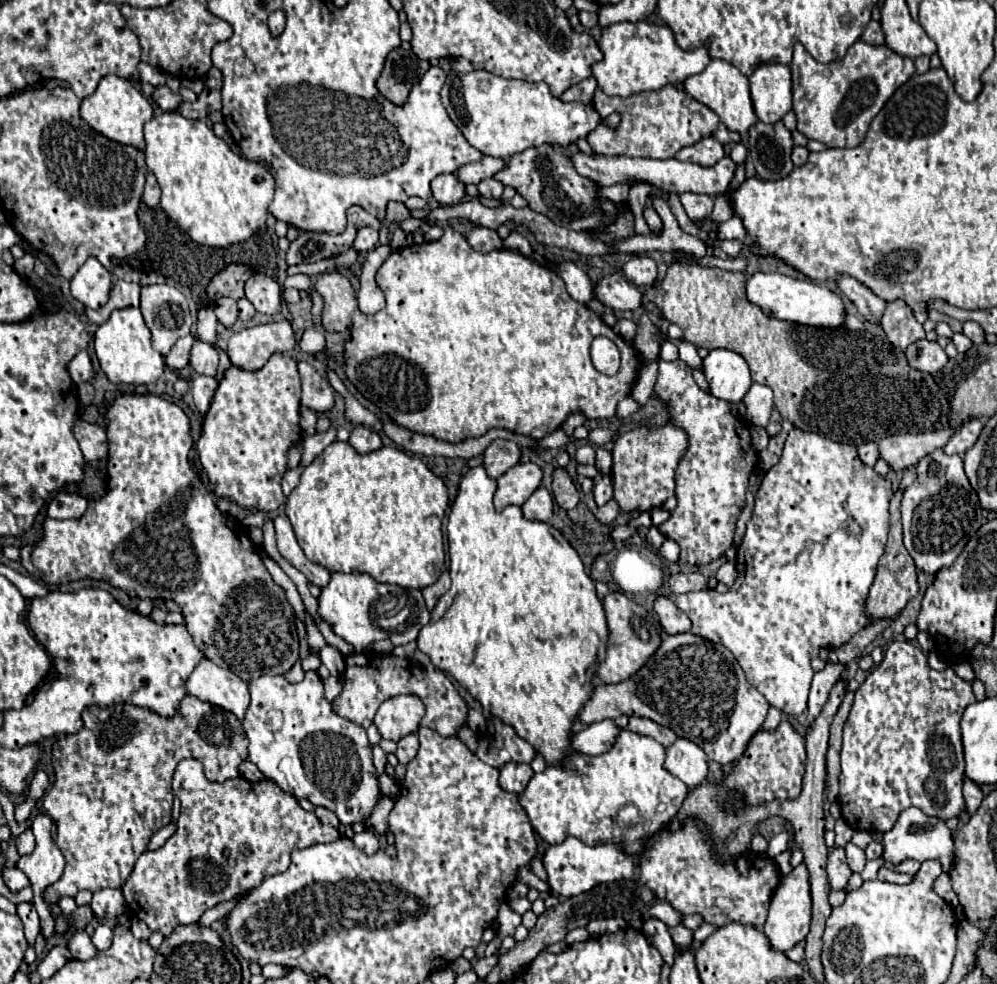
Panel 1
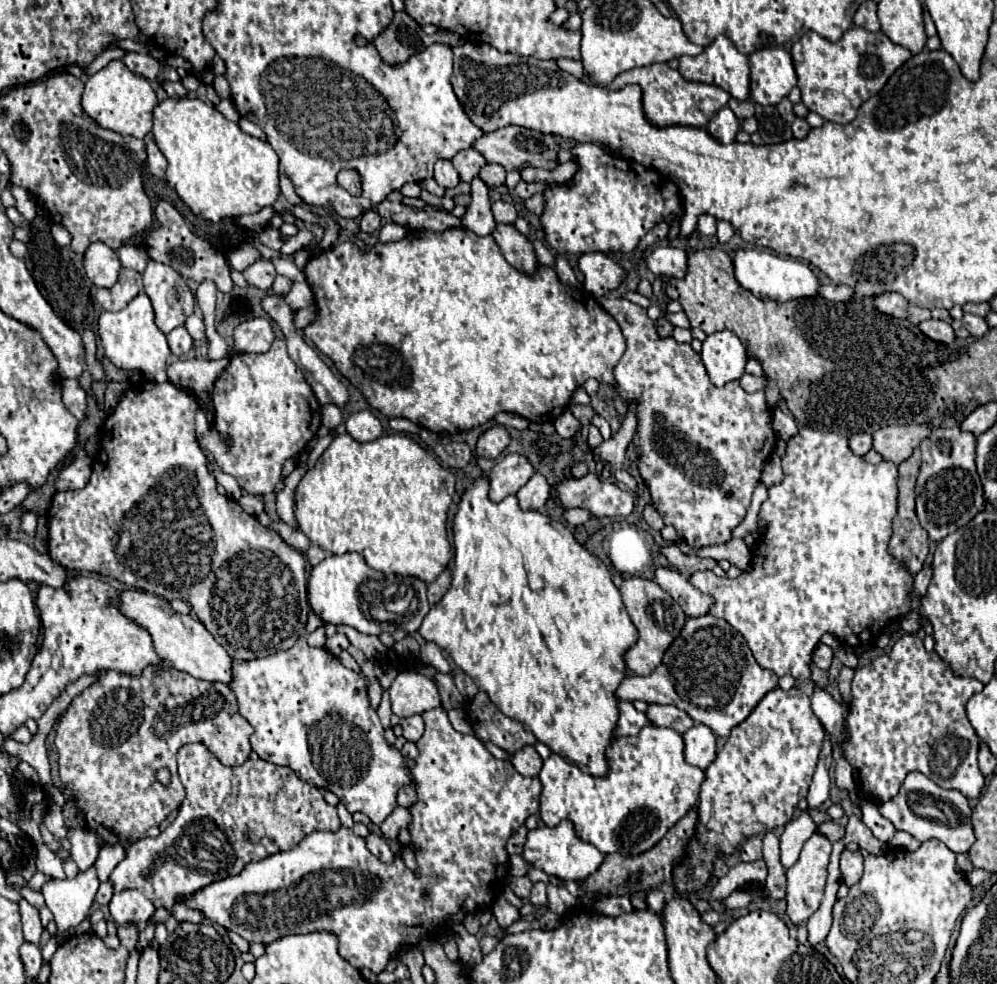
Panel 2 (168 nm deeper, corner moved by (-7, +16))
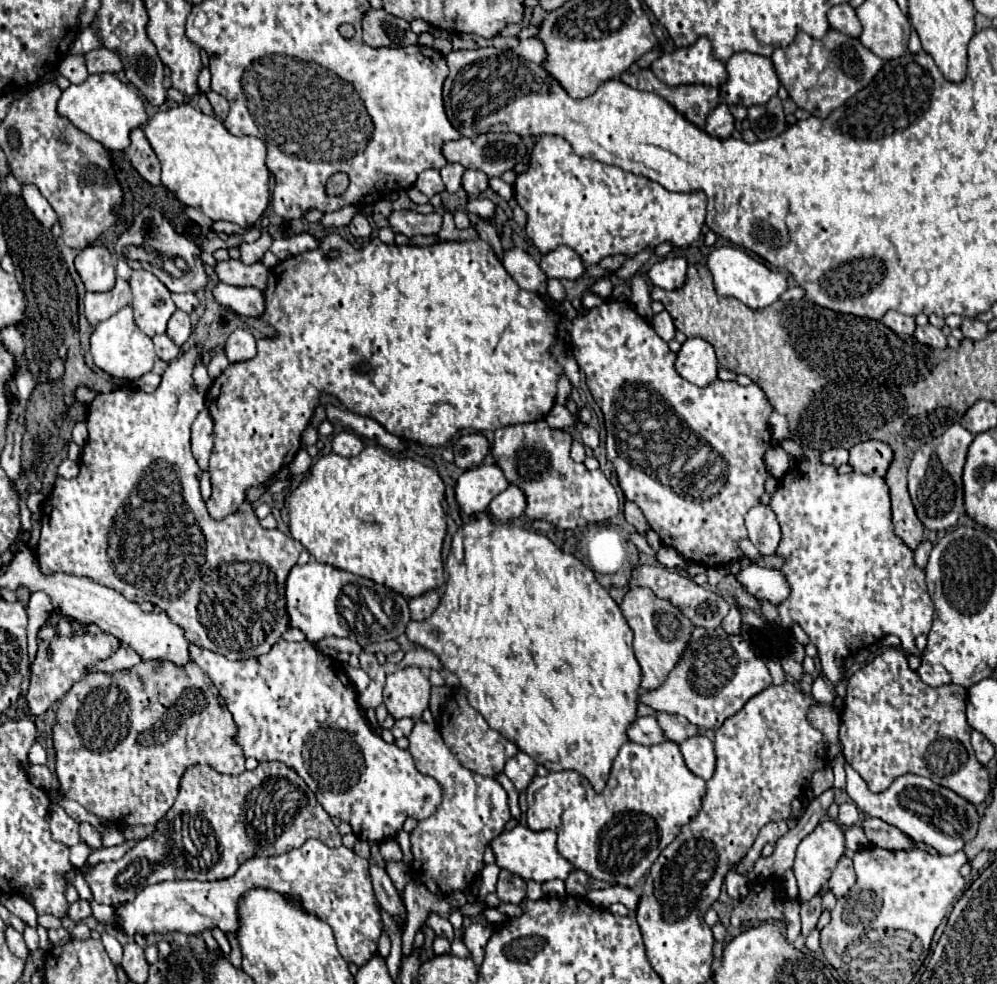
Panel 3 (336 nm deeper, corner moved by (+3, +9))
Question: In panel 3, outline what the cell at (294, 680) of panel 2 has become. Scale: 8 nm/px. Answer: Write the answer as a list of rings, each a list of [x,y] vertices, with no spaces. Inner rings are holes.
[[[278,641],[268,655],[248,661],[230,661],[224,655],[214,655],[212,651],[194,645],[190,645],[190,655],[192,661],[212,679],[216,689],[220,689],[220,695],[238,725],[236,741],[242,745],[244,755],[254,757],[258,763],[280,761],[294,769],[314,791],[326,813],[340,821],[348,821],[358,839],[372,843],[386,841],[394,831],[398,831],[398,827],[402,827],[406,817],[420,821],[436,811],[442,801],[438,783],[416,771],[408,751],[386,743],[370,729],[358,705],[358,693],[338,659],[326,657],[306,641]]]

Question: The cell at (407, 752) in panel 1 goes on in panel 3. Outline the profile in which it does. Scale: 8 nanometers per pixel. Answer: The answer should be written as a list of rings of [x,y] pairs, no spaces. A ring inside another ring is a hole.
[[[398,719],[398,721],[394,723],[394,727],[392,727],[392,735],[394,735],[396,739],[408,737],[408,735],[412,733],[412,727],[414,727],[414,721],[412,721],[412,719]]]

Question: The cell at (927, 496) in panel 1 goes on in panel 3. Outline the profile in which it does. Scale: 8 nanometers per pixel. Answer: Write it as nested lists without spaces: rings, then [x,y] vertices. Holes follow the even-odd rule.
[[[958,423],[948,427],[944,435],[922,445],[910,463],[908,469],[908,491],[914,503],[916,515],[922,525],[930,531],[946,531],[956,525],[960,513],[964,511],[964,487],[962,487],[962,469],[966,463],[966,451],[972,443],[972,435],[962,429]]]

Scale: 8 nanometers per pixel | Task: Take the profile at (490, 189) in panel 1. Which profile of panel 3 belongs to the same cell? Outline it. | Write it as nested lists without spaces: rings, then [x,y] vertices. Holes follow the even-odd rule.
[[[466,171],[462,177],[462,187],[470,197],[478,197],[488,189],[488,181],[490,177],[482,171]]]

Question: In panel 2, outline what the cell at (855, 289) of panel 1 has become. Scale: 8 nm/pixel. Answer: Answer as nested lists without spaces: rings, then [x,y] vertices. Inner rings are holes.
[[[896,292],[876,296],[874,298],[874,306],[880,312],[884,312],[884,314],[890,314],[890,316],[896,316],[896,318],[902,318],[902,320],[908,320],[908,302],[904,300],[904,296],[900,296]]]

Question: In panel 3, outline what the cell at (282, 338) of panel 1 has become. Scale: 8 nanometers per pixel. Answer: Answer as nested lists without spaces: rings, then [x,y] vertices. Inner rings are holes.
[[[236,329],[226,345],[224,345],[226,357],[230,363],[238,363],[238,361],[248,361],[256,355],[256,339],[248,329]]]

